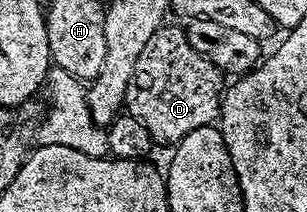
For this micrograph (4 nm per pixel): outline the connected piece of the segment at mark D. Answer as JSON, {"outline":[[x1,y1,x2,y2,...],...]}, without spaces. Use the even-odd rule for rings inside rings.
{"outline":[[165,24,139,56,129,86,127,110,144,124,154,143,176,144,195,132,195,128,212,126,220,119,226,90,226,75,189,43,188,33,182,27,180,30]]}

